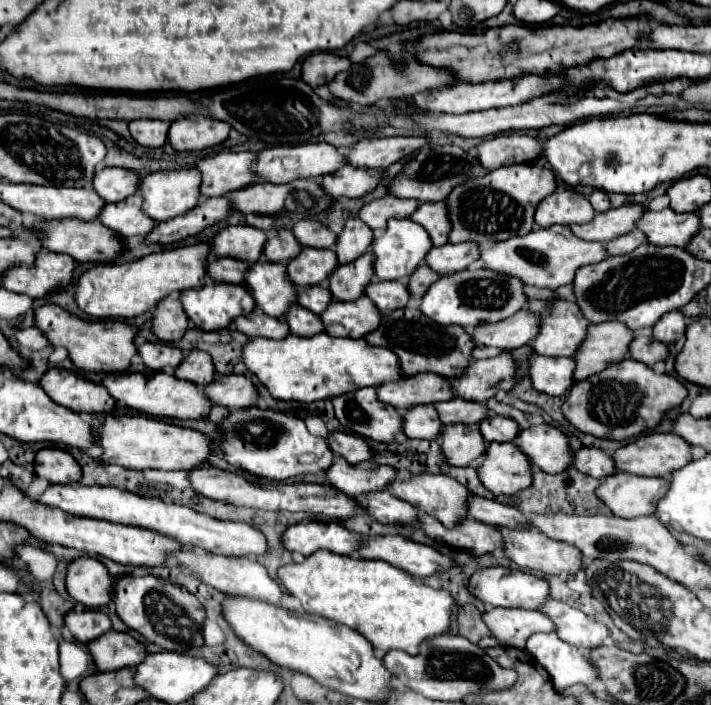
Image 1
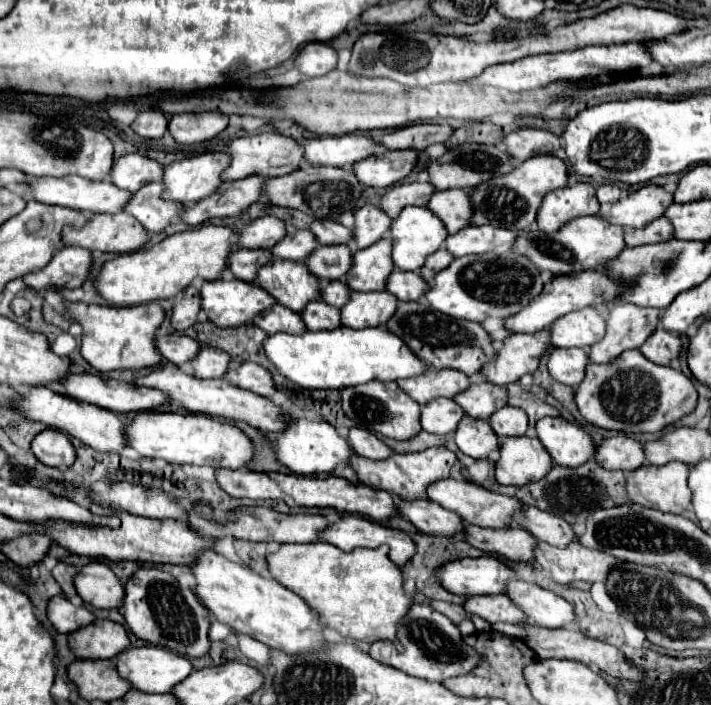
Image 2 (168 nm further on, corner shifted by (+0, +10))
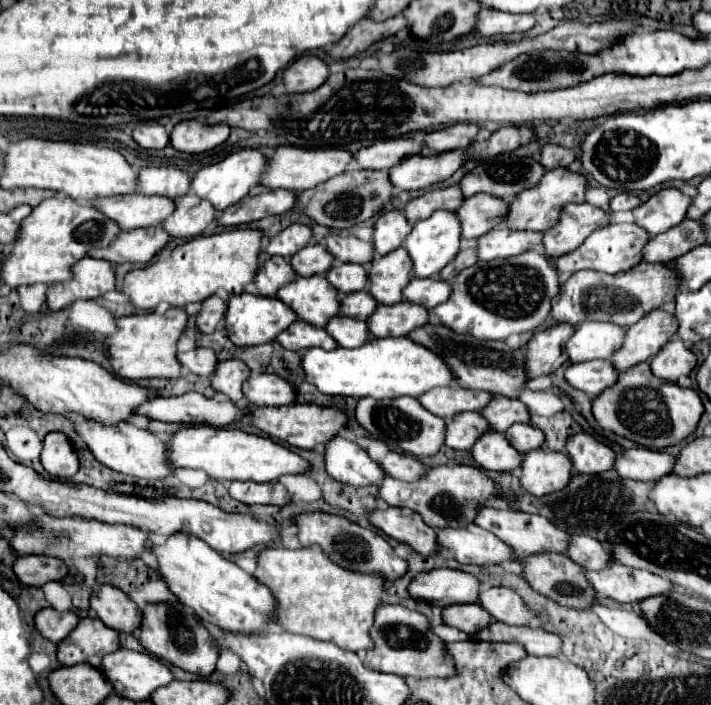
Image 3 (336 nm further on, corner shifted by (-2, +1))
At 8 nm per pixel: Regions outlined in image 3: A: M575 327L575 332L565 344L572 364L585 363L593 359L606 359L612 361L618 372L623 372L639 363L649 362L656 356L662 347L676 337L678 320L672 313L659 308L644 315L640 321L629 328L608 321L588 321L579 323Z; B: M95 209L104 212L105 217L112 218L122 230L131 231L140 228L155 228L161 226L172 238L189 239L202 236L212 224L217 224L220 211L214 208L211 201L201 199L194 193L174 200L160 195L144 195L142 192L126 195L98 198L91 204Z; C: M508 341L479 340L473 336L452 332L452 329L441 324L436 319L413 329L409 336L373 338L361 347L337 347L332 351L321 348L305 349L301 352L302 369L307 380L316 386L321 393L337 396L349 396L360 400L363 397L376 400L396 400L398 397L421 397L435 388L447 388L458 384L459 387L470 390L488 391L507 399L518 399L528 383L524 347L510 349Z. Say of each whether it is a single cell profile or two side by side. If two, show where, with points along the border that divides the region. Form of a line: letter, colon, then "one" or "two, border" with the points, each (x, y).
A: two, border (627, 328), (620, 348), (611, 359)
B: two, border (174, 200), (175, 208), (161, 225)
C: two, border (408, 337), (440, 355), (449, 366), (455, 383)

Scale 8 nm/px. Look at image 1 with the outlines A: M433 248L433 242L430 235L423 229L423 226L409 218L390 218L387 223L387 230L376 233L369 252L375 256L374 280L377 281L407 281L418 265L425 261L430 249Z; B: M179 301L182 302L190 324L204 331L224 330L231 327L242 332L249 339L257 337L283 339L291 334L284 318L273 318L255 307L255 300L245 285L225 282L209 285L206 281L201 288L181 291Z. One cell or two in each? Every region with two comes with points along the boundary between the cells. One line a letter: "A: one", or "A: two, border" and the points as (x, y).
A: one
B: two, border (256, 308), (249, 313), (238, 315), (230, 323), (231, 326)

